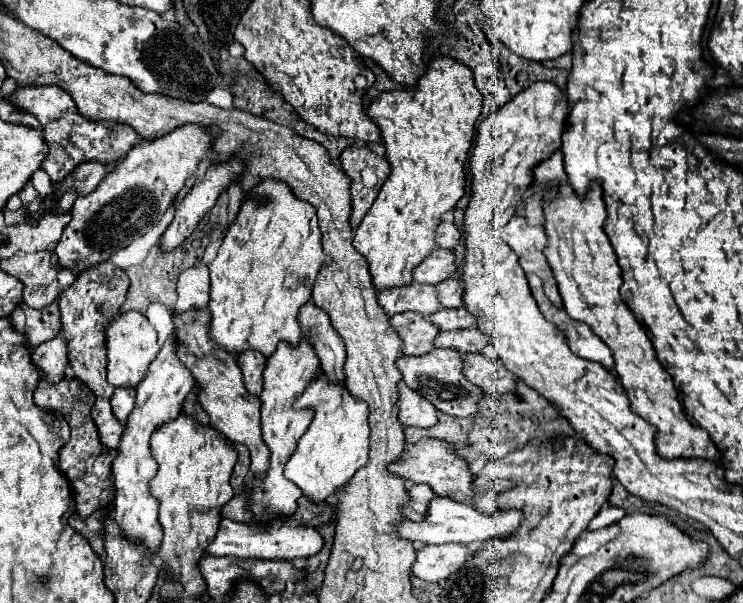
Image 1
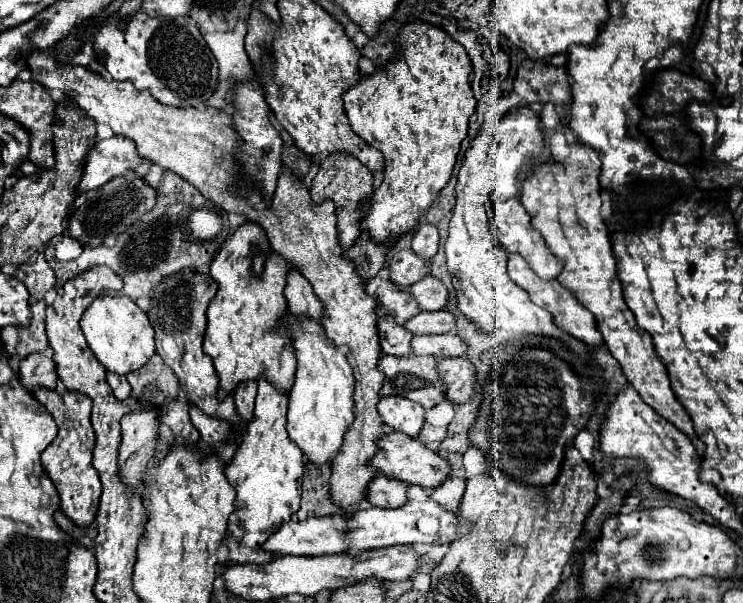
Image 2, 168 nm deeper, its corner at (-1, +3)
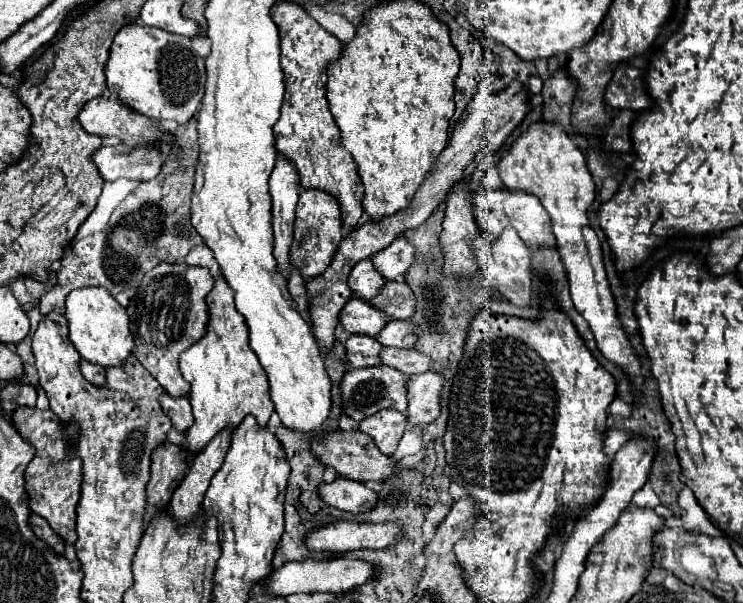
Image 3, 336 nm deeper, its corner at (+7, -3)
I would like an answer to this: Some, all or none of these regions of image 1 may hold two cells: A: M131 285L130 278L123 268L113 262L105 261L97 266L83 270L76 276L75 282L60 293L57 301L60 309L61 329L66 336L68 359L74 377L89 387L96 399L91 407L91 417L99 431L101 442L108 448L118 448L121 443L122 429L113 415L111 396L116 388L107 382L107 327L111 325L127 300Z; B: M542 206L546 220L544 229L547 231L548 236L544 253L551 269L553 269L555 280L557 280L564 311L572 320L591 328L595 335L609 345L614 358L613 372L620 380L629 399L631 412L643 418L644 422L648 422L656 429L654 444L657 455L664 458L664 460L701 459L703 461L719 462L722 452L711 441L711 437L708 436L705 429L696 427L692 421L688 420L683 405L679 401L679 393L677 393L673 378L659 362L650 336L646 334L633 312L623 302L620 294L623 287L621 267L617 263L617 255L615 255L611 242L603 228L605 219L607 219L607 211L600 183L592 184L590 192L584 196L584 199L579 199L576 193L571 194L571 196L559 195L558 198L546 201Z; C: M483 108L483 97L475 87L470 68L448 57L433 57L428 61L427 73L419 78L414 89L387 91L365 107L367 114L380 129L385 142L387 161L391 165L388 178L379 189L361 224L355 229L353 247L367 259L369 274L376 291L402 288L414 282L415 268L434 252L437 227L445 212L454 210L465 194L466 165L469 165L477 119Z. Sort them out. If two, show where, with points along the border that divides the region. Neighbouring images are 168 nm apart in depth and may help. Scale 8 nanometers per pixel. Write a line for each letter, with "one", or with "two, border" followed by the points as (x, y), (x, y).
A: one
B: one
C: one

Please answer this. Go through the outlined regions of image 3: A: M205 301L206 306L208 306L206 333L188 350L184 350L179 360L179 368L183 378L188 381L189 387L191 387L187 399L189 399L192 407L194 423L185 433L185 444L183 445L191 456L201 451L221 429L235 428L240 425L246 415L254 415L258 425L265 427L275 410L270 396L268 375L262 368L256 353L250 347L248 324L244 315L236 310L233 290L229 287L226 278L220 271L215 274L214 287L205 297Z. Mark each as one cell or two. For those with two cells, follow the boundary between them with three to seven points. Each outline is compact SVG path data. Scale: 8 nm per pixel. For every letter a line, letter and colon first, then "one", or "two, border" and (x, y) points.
A: one

